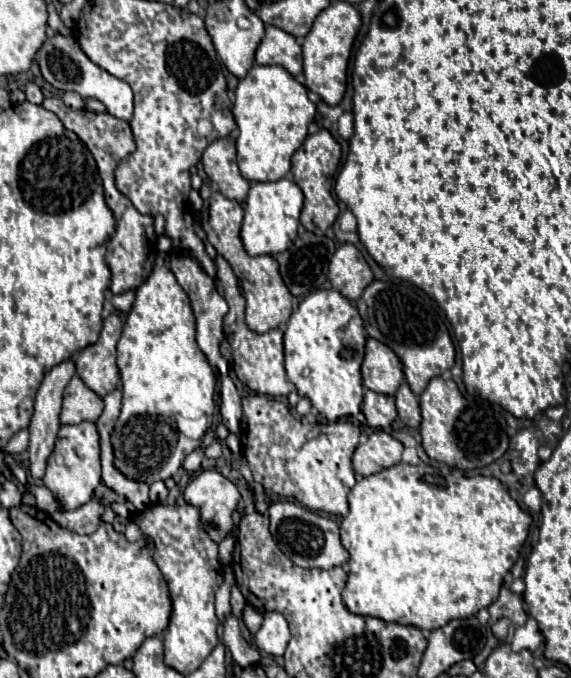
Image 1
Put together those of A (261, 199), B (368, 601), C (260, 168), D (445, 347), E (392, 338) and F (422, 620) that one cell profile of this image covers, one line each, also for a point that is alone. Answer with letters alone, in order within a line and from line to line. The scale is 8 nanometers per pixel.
A
B F
C
D E

